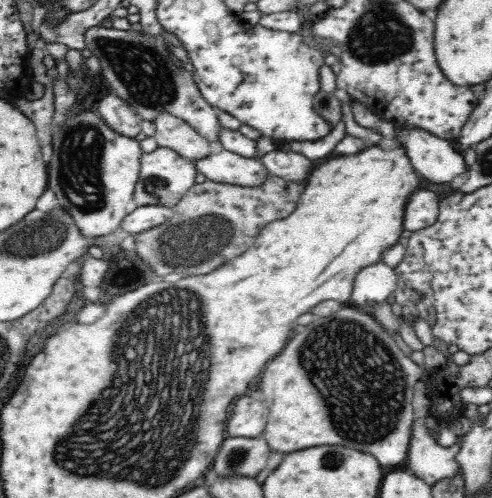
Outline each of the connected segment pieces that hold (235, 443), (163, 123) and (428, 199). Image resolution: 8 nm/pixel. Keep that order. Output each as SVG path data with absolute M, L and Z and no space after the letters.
M262 436L254 438L228 437L219 446L211 474L228 476L242 474L255 477L267 465L271 452L268 441Z
M162 113L155 118L154 123L154 137L158 147L174 150L193 162L211 154L210 141L181 118Z
M430 190L414 192L405 210L403 228L413 233L432 226L438 220L440 199Z

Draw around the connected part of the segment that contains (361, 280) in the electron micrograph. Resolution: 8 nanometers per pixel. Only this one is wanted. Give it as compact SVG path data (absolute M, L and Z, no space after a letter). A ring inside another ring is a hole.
M386 263L367 266L355 278L352 302L360 306L374 306L392 296L397 288L397 274Z

